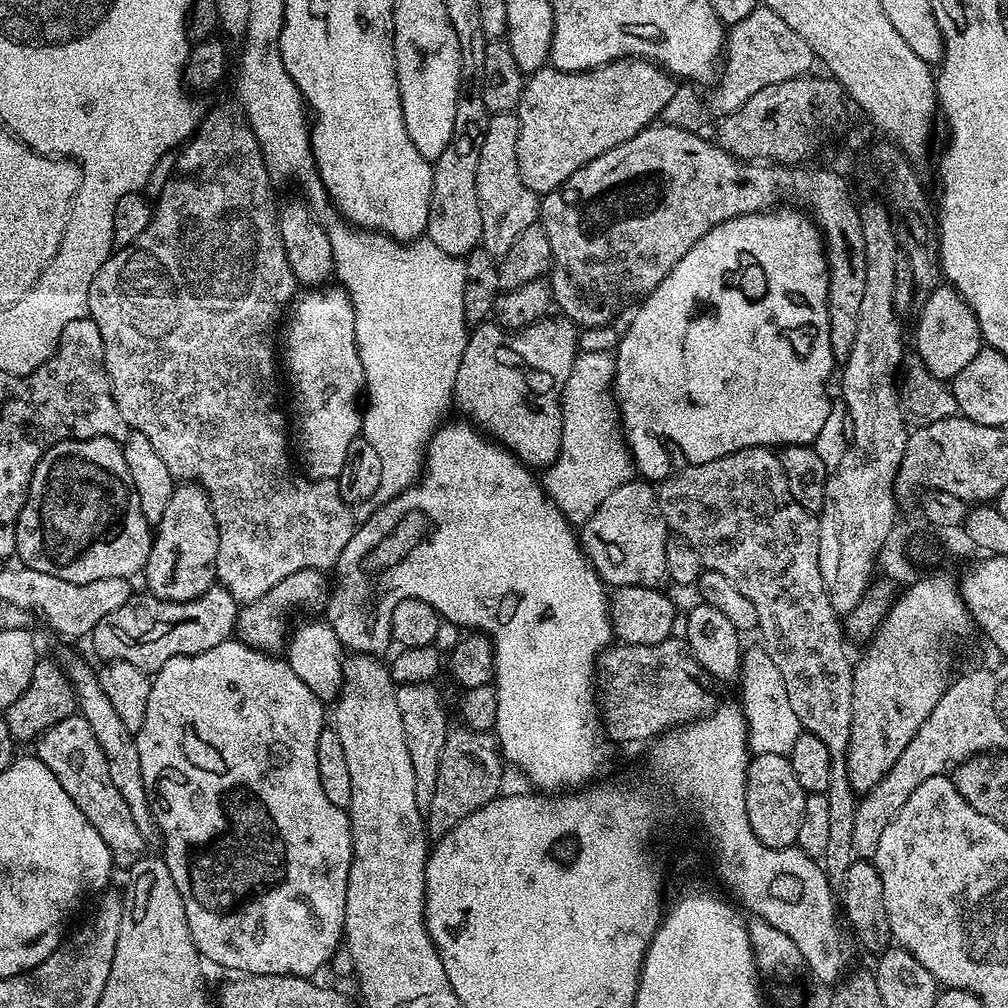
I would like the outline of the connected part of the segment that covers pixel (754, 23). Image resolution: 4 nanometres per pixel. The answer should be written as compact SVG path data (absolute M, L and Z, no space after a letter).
M757 6L742 22L731 25L726 32L726 55L722 60L720 76L720 113L726 117L736 112L746 102L746 98L758 94L762 86L780 84L784 80L795 80L805 75L814 64L814 53L810 46L774 10Z

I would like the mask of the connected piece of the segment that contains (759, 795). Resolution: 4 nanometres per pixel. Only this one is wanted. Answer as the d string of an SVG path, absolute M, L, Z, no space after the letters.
M753 755L746 770L746 818L758 842L771 848L793 847L802 822L802 810L806 810L806 793L798 786L794 766L790 766L787 756Z

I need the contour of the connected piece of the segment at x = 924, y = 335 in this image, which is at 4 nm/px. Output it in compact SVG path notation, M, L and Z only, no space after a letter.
M941 286L935 288L926 298L924 308L919 309L920 321L916 324L915 355L922 358L926 370L938 379L951 382L960 373L962 366L966 366L974 359L982 347L982 337L978 318L970 310L970 306L962 298L957 288Z

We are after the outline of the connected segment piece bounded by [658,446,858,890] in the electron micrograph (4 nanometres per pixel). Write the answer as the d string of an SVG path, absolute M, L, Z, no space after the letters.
M771 447L743 448L722 458L714 458L714 462L685 463L683 467L677 472L675 469L658 488L660 512L669 533L686 541L696 551L707 571L730 578L730 582L734 582L734 586L738 586L738 590L754 602L754 610L758 610L758 633L764 639L761 640L762 646L778 670L786 698L790 698L790 706L794 714L798 714L800 727L820 739L832 759L826 793L830 802L830 835L826 854L822 857L822 870L828 876L829 886L839 890L854 859L852 838L858 803L848 781L844 757L850 742L854 660L848 657L849 645L842 620L830 606L830 598L822 582L822 570L818 566L820 521L794 502L790 486L786 486L779 455Z

